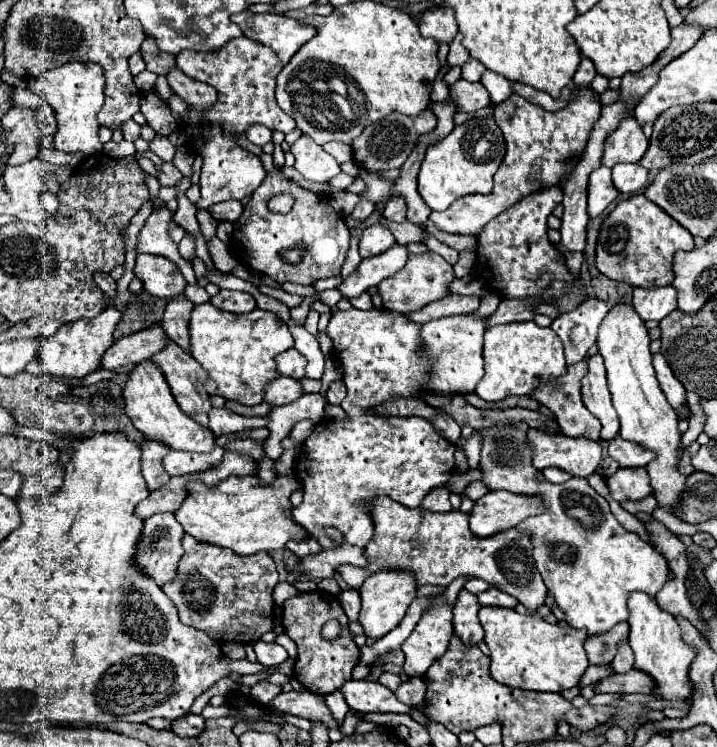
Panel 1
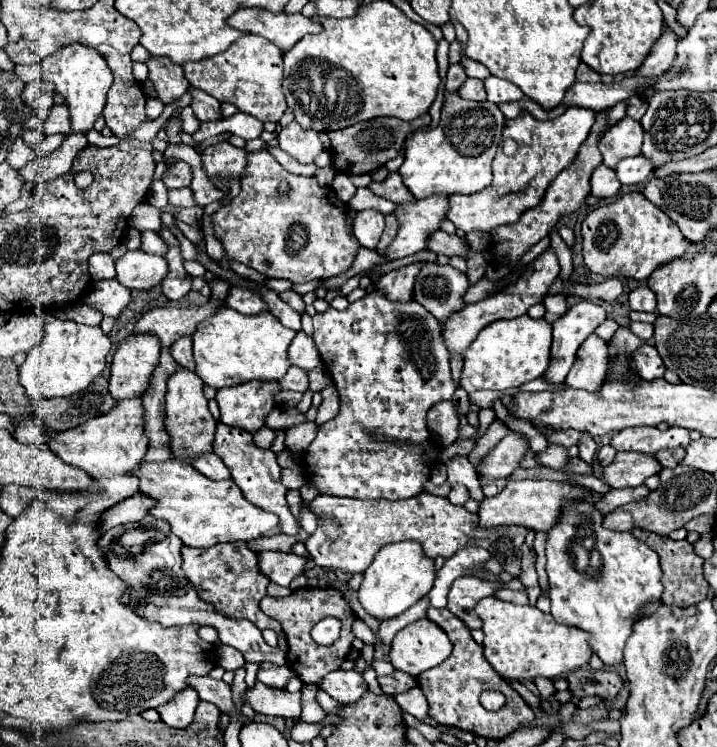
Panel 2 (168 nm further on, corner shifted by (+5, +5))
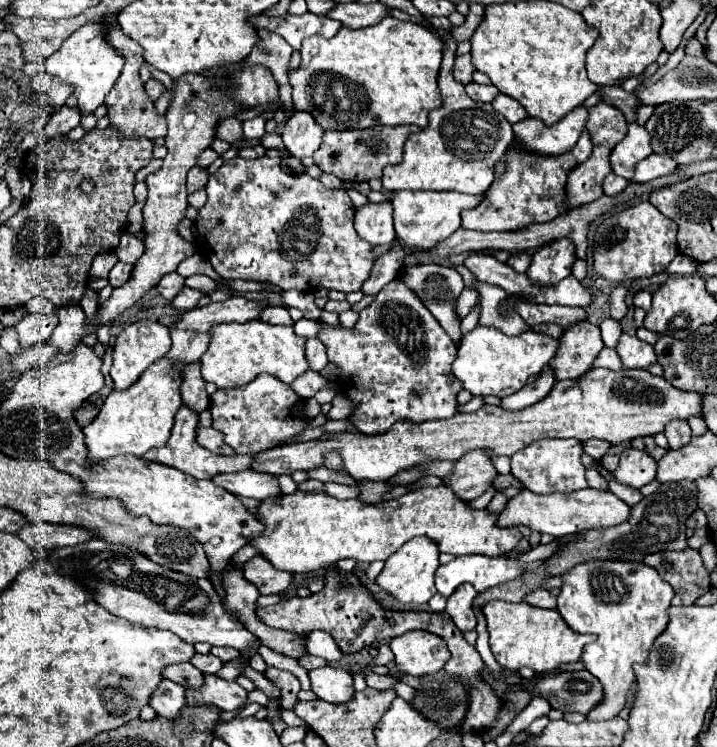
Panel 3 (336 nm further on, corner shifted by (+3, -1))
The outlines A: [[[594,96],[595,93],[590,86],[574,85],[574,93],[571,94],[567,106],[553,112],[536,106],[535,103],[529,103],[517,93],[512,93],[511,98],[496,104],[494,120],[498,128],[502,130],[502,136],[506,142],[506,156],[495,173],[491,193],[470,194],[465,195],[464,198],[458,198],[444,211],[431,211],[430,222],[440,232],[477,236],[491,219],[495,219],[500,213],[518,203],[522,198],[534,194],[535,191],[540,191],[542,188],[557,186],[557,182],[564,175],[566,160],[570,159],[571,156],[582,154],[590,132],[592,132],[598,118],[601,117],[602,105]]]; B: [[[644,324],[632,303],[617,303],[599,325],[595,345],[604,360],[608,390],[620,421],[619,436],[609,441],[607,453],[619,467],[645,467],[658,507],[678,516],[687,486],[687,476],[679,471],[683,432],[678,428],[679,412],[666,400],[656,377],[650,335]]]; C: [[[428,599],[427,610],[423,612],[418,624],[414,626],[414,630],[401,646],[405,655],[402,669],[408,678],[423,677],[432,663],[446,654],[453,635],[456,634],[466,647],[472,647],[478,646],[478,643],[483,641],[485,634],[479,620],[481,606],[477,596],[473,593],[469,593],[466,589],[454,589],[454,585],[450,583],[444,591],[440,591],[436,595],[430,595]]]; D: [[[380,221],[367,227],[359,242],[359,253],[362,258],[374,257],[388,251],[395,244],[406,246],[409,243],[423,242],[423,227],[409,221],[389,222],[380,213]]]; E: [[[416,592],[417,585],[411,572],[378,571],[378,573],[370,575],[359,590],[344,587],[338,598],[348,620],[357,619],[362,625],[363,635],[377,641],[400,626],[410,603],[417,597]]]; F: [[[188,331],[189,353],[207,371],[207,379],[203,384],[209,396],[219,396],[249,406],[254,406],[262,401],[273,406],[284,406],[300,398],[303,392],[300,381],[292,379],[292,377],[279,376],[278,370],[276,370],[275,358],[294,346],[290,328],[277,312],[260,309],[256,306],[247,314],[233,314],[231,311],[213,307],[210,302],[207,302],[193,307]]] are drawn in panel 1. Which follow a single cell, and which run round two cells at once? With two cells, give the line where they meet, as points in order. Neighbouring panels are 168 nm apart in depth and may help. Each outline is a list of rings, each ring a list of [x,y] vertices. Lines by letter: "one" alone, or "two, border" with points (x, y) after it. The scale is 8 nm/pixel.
A: one
B: two, border (619, 436), (647, 448), (654, 455), (653, 459), (645, 466)
C: two, border (461, 590), (457, 594), (452, 609), (453, 631), (455, 633)
D: two, border (379, 222), (387, 228), (396, 243)
E: two, border (359, 590), (360, 607), (357, 619)
F: two, border (278, 375), (264, 386), (263, 400)

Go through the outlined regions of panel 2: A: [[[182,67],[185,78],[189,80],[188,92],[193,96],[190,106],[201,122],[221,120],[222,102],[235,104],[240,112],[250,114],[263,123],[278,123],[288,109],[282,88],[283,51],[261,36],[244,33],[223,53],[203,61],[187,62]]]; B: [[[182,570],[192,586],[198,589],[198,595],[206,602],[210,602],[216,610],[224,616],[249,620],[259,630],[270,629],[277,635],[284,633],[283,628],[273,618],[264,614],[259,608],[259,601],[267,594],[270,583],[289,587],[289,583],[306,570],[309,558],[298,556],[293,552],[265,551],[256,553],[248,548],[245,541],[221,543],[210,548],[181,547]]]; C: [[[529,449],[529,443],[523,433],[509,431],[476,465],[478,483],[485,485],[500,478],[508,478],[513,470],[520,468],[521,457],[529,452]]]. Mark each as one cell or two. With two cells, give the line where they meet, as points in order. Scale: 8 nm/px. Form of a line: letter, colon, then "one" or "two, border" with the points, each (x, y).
A: two, border (190, 87), (196, 87), (205, 91), (221, 103)
B: two, border (258, 553), (258, 570), (270, 582)
C: one

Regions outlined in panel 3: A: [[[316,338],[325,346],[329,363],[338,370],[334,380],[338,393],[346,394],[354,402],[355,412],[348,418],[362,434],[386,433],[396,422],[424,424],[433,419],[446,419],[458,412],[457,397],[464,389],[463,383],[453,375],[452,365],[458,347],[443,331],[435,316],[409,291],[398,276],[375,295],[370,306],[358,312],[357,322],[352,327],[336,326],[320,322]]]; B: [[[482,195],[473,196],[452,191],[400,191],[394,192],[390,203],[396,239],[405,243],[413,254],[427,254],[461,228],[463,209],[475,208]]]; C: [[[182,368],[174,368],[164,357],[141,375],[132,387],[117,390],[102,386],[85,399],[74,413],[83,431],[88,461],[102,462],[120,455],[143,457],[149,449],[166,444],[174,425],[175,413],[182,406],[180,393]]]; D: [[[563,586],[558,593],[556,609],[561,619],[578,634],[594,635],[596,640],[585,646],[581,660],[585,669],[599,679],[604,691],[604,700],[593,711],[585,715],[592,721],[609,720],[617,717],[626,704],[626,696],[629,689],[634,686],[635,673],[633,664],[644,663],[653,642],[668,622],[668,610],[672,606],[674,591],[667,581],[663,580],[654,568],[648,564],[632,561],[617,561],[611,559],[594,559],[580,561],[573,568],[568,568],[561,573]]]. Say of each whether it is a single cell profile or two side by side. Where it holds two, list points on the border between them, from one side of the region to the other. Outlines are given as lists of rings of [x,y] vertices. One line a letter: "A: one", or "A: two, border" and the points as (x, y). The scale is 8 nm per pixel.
A: one
B: one
C: two, border (113, 388), (106, 396), (98, 413), (89, 423), (81, 428)
D: one

